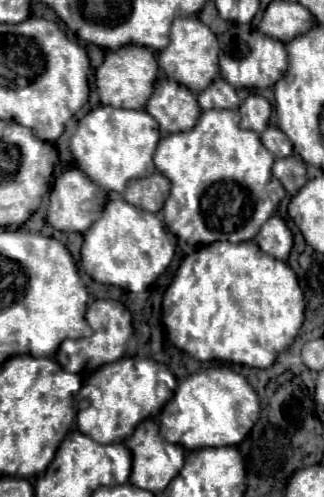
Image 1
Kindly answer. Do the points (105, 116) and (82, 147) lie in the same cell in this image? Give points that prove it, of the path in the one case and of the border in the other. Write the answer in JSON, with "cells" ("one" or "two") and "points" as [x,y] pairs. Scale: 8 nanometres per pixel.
{"cells":"one","points":[[99,124],[96,152],[82,159],[80,150]]}

